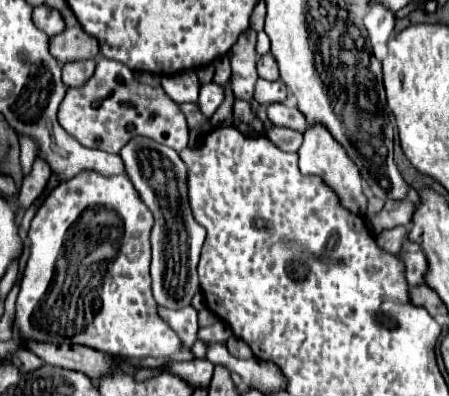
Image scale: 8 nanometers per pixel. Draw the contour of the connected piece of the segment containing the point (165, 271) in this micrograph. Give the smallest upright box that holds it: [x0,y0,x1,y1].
[121,138,205,310]

